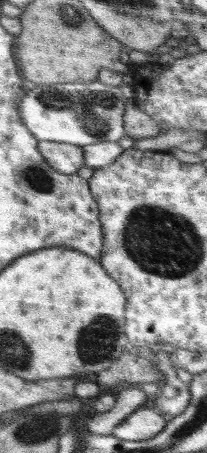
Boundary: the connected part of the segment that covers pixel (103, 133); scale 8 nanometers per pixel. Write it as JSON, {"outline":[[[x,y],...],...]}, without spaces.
{"outline":[[[100,80],[64,84],[36,84],[18,103],[18,116],[39,141],[73,144],[79,147],[100,141],[118,142],[126,135],[123,126],[124,94]]]}

